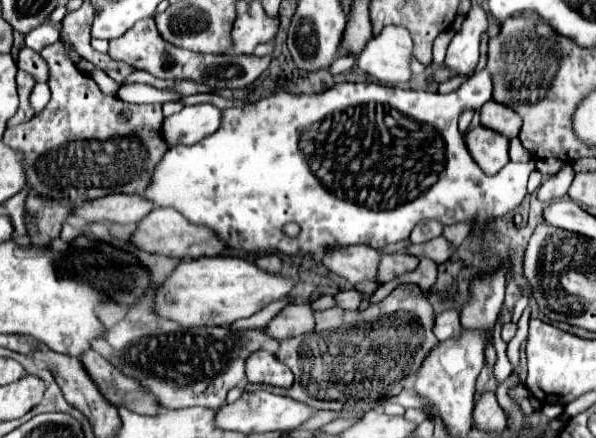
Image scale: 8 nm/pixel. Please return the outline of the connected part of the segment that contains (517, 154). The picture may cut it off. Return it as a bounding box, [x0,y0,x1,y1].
[509,137,531,163]

